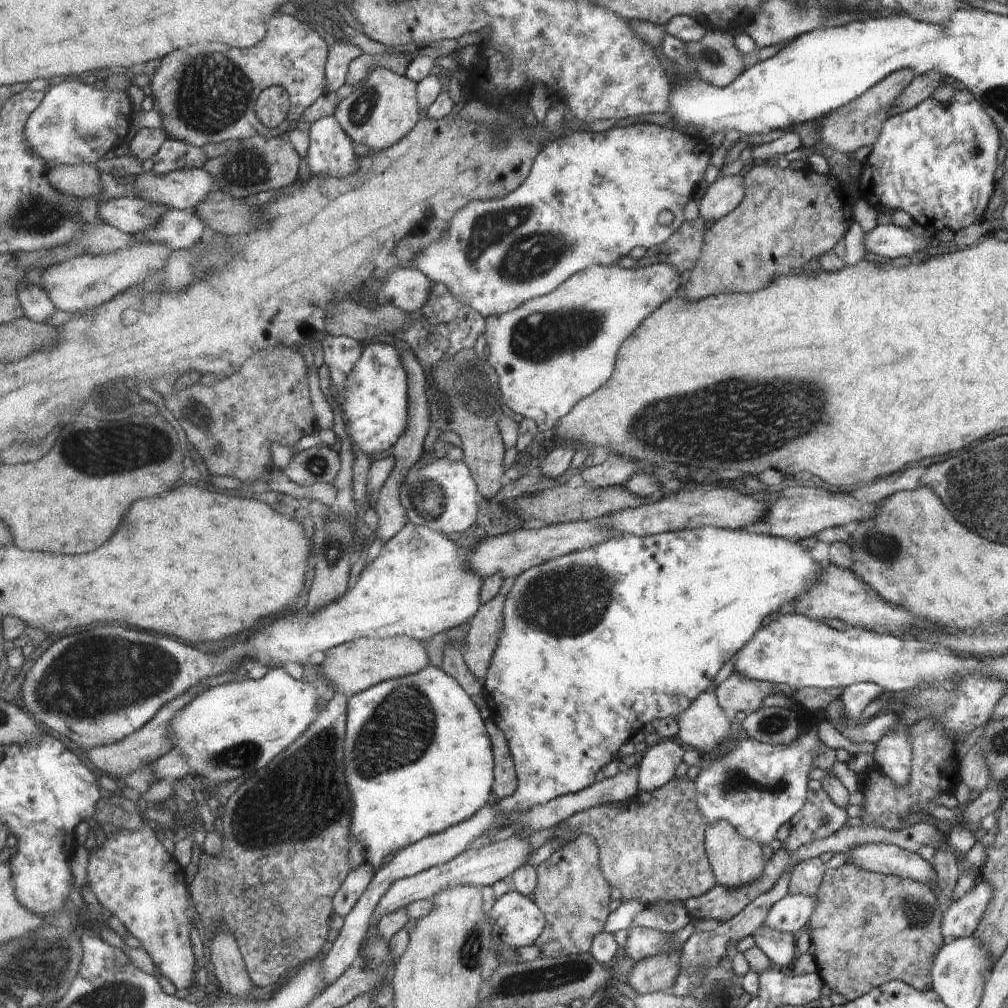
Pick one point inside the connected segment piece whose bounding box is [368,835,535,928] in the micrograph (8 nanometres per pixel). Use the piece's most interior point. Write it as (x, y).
(483, 866)

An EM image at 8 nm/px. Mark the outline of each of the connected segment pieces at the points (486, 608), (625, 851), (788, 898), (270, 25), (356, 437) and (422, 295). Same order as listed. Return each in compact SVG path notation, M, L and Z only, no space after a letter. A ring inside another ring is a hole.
M496 595L476 611L465 639L464 660L470 672L485 682L491 660L499 646L506 596Z
M686 775L682 777L674 777L672 780L669 780L664 786L657 788L651 792L652 799L648 804L635 804L632 803L631 799L624 801L622 806L621 803L612 803L612 806L608 805L598 805L589 809L584 809L583 811L573 814L571 817L568 817L565 821L560 823L562 831L559 832L555 837L560 837L564 839L565 842L568 842L578 835L589 834L591 837L594 837L597 845L600 848L600 866L601 871L604 872L604 876L607 878L609 884L613 887L615 886L620 890L622 896L620 900L626 902L632 898L642 898L646 900L647 906L654 906L658 901L681 901L685 902L686 899L692 897L697 897L703 895L705 892L711 890L717 884L715 879L714 869L711 867L710 861L707 859L706 855L706 824L705 816L701 813L699 806L697 805L697 788L693 780L690 780Z
M788 894L772 907L763 925L794 934L810 920L814 909L815 898Z
M278 14L265 22L268 34L264 40L256 43L252 48L232 48L228 44L202 44L192 46L190 50L174 52L172 56L164 58L164 64L157 70L152 79L154 108L163 118L164 129L170 139L183 140L197 147L208 146L212 142L239 141L254 135L277 137L287 135L294 122L302 116L302 112L314 104L315 100L324 95L326 78L324 78L324 64L328 54L328 44L308 26L308 20L302 24L292 15ZM283 86L289 94L291 107L286 120L277 127L264 126L255 113L255 104L259 94L265 88Z
M372 341L366 344L363 356L349 373L345 392L338 401L348 417L349 438L373 460L383 456L406 428L406 372L396 348Z
M397 268L383 281L379 300L380 303L392 303L407 313L413 313L426 304L433 284L436 283L418 268Z

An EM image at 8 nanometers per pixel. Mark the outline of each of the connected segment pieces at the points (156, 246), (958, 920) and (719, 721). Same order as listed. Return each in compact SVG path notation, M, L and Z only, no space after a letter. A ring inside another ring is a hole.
M141 240L132 249L111 255L80 255L69 261L50 264L43 274L43 286L50 298L55 300L57 308L71 313L89 312L114 300L129 288L138 286L155 272L166 267L171 254L172 251L162 243Z
M979 878L962 898L952 901L944 911L942 932L946 938L974 934L992 896L991 884Z
M712 689L700 695L676 717L680 740L698 749L705 757L712 751L718 753L731 743L728 741L730 722L722 709Z

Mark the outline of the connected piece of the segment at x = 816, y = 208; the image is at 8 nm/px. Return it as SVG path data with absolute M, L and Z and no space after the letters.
M752 164L743 174L746 192L743 202L707 228L700 258L682 280L680 291L691 301L724 293L753 293L767 287L772 279L780 275L820 271L818 258L830 253L850 226L855 200L846 183L832 172L824 175L807 168L795 171L781 169L777 165Z

